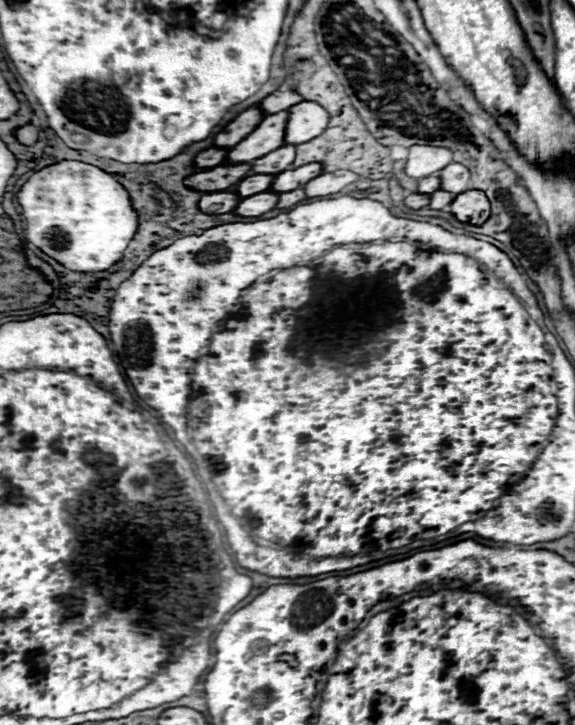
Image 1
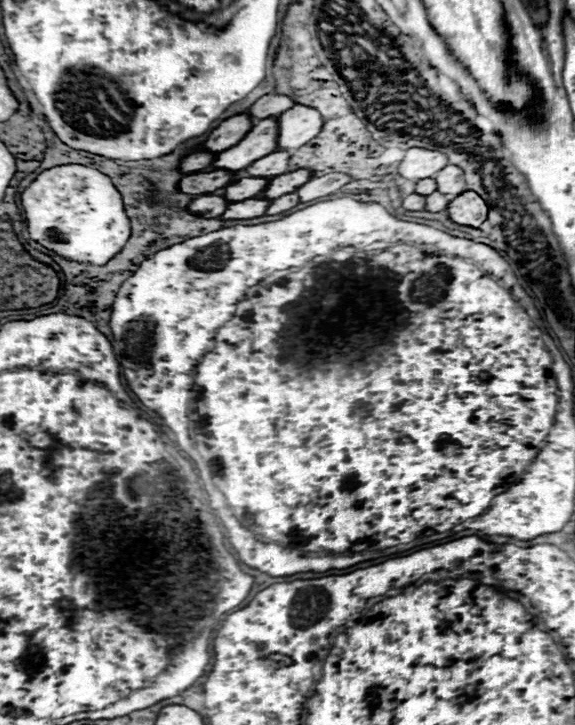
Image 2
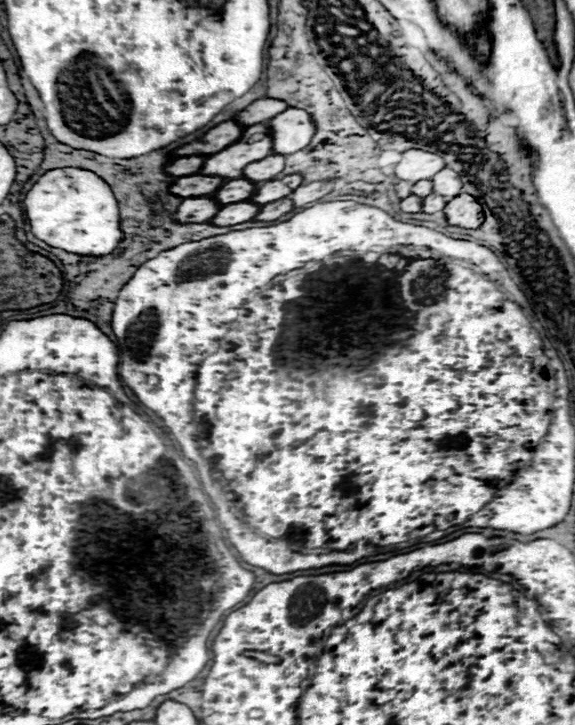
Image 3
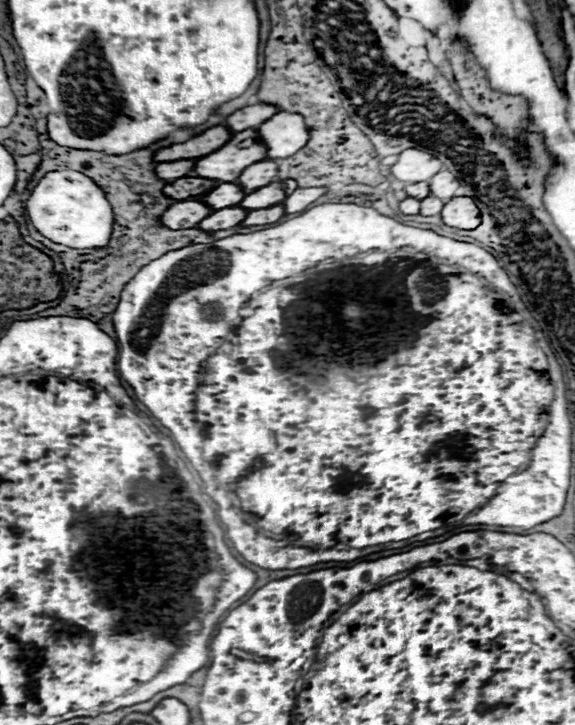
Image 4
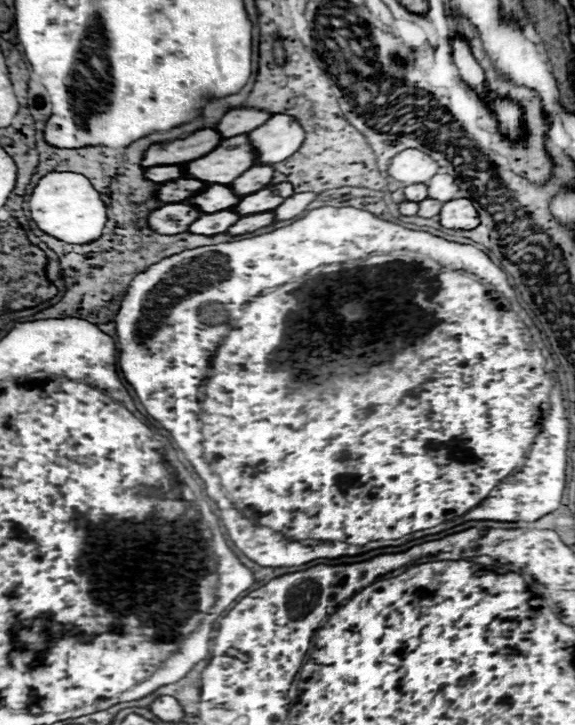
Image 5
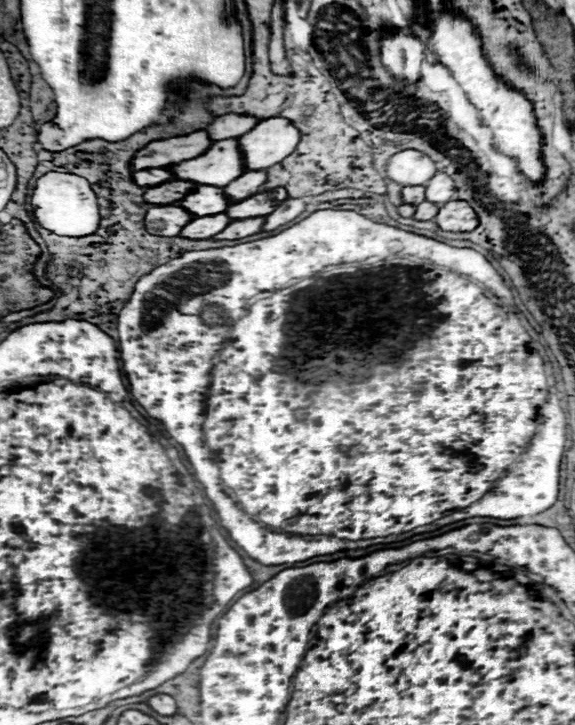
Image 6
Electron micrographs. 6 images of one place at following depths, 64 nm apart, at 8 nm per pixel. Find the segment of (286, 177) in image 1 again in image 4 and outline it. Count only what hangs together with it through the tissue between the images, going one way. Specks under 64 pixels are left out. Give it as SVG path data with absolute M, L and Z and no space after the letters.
M292 178L268 184L266 188L258 188L256 192L250 192L246 196L246 200L242 200L240 206L250 208L250 210L260 210L260 208L268 208L272 204L278 204L282 200L286 200L294 190L298 188L298 182Z

